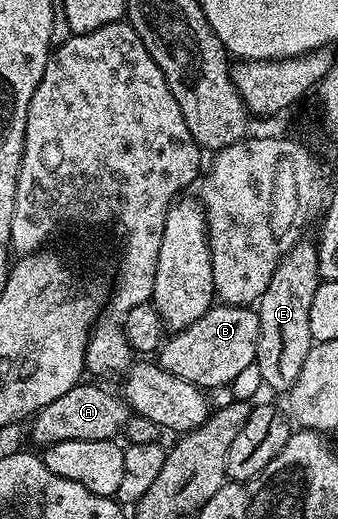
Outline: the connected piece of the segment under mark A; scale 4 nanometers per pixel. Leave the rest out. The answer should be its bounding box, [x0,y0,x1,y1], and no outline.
[29,382,133,448]

